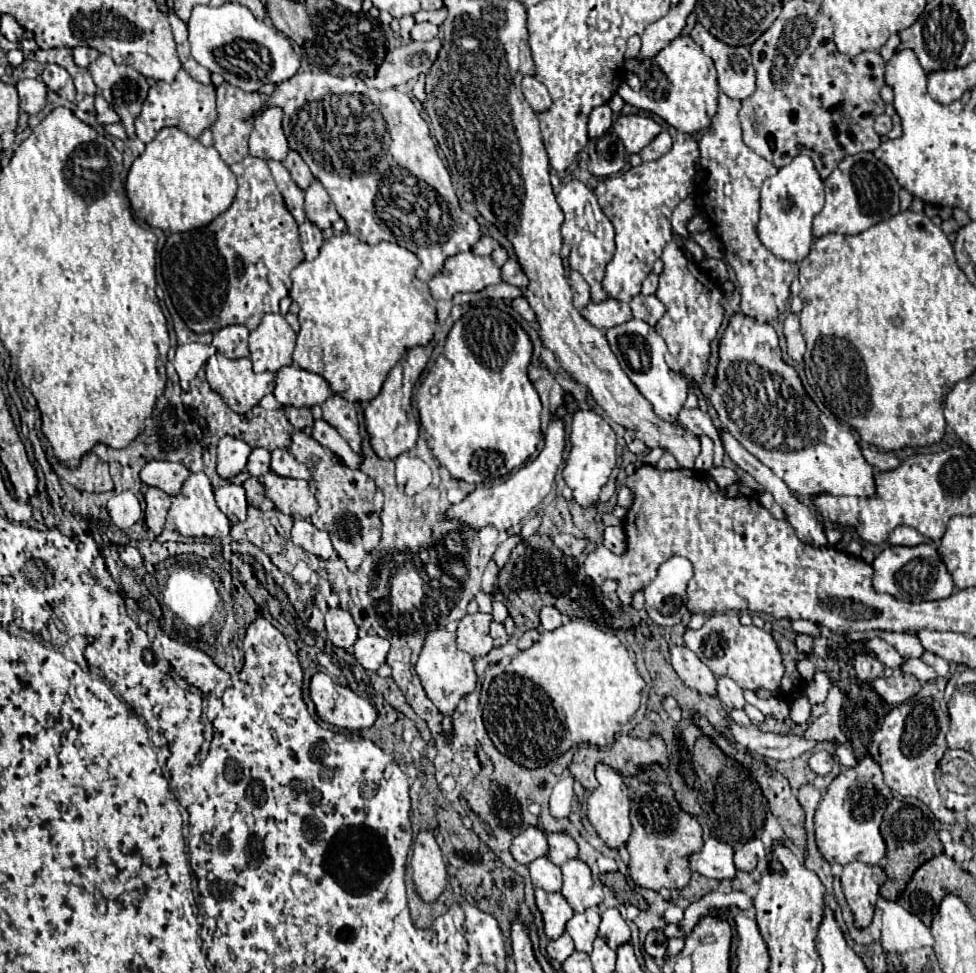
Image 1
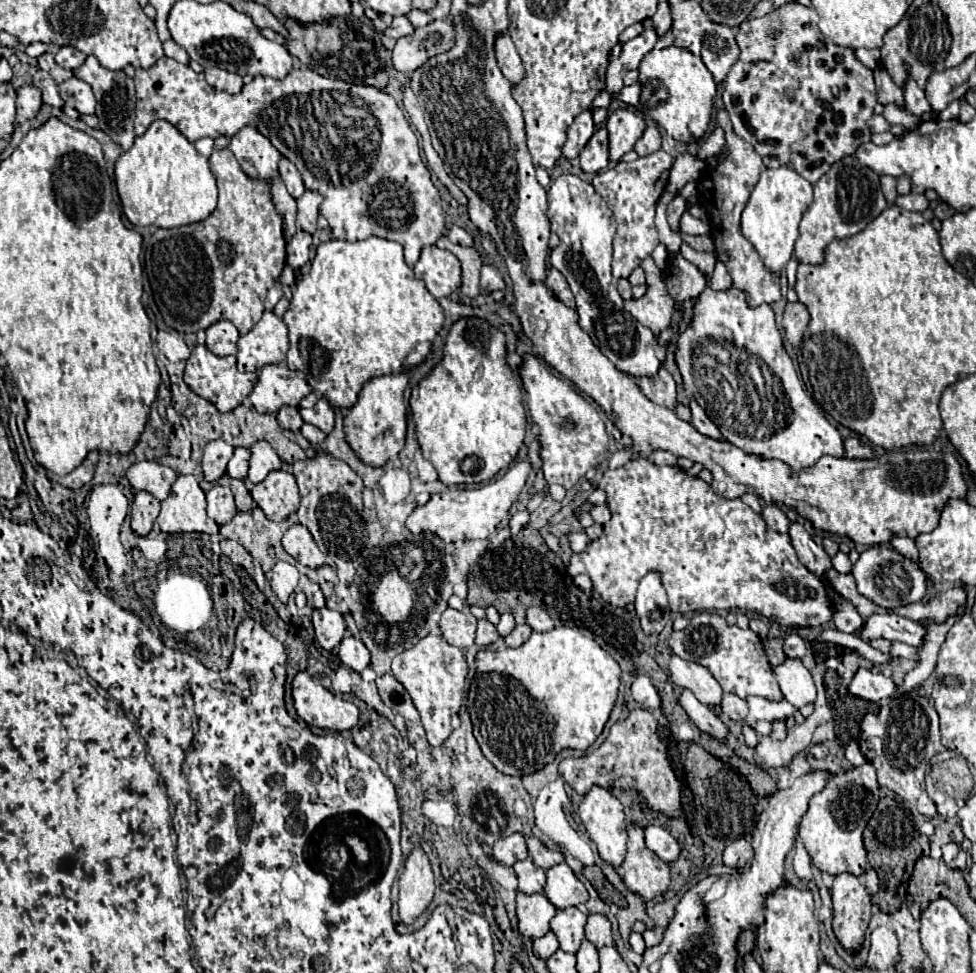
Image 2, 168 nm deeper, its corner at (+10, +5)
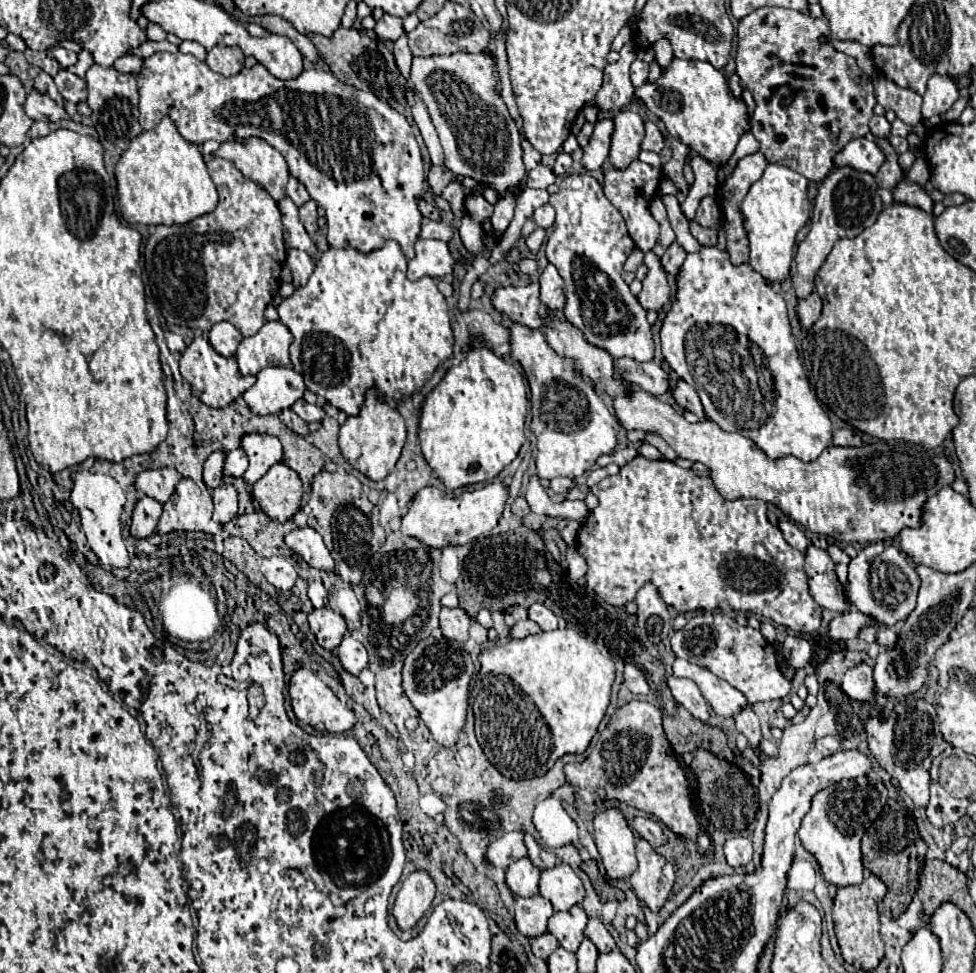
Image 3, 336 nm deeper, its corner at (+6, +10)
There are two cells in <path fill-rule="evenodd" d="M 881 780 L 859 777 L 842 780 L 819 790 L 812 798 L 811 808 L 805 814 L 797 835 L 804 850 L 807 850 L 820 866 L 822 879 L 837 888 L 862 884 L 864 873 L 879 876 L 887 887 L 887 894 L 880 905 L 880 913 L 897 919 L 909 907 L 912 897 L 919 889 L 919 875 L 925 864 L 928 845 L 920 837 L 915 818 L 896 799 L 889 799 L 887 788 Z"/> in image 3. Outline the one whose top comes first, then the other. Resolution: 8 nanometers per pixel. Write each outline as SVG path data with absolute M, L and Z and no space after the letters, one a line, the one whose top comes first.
M859 777L850 780L842 780L835 784L819 790L812 798L811 808L805 814L797 835L804 850L807 850L820 866L822 879L826 883L833 884L837 888L846 886L858 886L862 884L864 873L866 873L862 863L861 838L864 837L866 829L879 816L886 801L888 801L887 788L881 780L870 780L869 777Z
M888 799L884 809L866 829L861 838L862 863L866 872L879 876L887 887L887 894L880 905L880 913L897 919L909 907L919 889L919 875L925 864L928 845L920 837L915 818L896 799Z

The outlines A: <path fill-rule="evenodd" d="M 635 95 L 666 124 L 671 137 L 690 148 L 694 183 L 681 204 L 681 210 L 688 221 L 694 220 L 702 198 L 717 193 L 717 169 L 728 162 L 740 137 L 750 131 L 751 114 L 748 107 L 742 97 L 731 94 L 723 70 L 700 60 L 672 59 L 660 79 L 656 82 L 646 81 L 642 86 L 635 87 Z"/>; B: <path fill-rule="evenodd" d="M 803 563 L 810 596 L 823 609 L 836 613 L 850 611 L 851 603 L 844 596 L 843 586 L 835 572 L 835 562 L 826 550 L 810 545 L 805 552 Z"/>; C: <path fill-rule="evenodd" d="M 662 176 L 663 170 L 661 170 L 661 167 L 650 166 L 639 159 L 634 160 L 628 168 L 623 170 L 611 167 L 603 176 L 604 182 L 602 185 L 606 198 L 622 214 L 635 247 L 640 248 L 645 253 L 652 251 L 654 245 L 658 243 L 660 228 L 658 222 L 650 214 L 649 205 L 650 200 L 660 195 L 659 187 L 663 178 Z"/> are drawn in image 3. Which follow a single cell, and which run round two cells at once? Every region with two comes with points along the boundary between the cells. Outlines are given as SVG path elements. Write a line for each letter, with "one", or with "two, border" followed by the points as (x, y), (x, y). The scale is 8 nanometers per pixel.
A: two, border (692, 154), (696, 153), (718, 167)
B: one
C: one

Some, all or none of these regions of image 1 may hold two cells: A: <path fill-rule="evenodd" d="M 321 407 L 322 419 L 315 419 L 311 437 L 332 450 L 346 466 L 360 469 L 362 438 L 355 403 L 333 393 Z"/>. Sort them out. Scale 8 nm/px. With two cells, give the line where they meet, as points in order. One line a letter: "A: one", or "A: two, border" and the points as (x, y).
A: two, border (322, 419), (327, 421), (347, 444), (360, 455)

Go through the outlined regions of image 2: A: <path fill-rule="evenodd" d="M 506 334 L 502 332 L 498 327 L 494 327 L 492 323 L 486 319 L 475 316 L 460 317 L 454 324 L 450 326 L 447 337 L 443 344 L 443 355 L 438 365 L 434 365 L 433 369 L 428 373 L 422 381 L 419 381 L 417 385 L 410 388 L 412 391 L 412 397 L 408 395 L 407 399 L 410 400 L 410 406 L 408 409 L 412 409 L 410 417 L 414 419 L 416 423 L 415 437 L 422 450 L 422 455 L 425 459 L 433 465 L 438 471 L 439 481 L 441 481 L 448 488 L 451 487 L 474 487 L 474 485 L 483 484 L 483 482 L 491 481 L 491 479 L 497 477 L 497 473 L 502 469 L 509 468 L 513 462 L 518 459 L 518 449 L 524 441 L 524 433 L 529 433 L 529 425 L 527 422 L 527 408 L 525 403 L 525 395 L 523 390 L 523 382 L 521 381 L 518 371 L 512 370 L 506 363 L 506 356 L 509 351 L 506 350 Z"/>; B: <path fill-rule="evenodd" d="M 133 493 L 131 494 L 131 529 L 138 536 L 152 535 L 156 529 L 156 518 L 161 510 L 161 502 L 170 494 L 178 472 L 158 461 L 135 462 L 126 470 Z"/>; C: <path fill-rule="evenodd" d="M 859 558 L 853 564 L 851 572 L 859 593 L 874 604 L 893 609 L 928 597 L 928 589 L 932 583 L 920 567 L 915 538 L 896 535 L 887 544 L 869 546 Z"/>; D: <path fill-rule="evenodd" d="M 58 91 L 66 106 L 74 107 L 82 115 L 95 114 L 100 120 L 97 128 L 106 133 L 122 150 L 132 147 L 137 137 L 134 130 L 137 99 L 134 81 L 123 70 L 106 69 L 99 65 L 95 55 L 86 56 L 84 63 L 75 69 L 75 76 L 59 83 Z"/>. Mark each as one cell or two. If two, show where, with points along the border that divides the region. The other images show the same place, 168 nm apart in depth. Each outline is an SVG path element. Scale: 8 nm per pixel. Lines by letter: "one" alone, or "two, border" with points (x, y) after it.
A: one
B: two, border (133, 490), (147, 490), (161, 501)
C: two, border (889, 543), (897, 552), (918, 562)
D: two, border (75, 76), (81, 78), (91, 89), (96, 101), (95, 113)

